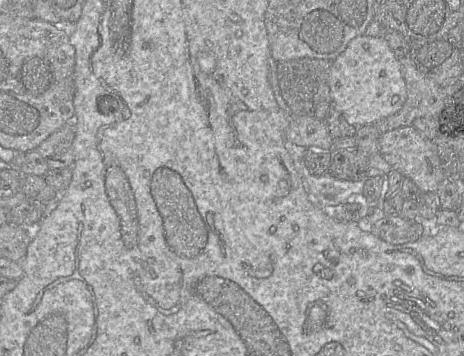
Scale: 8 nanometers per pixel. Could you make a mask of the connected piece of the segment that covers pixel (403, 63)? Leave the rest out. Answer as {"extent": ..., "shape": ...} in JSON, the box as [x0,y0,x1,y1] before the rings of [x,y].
{"extent":[373,56,445,134],"shape":[[[408,56],[398,59],[406,83],[407,98],[397,113],[373,124],[380,134],[411,126],[418,118],[437,118],[445,107],[444,88],[420,72]]]}

